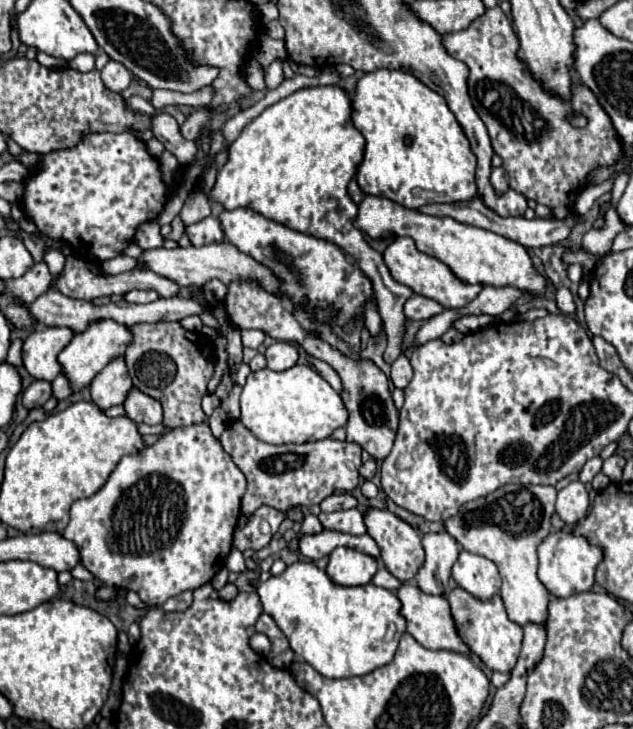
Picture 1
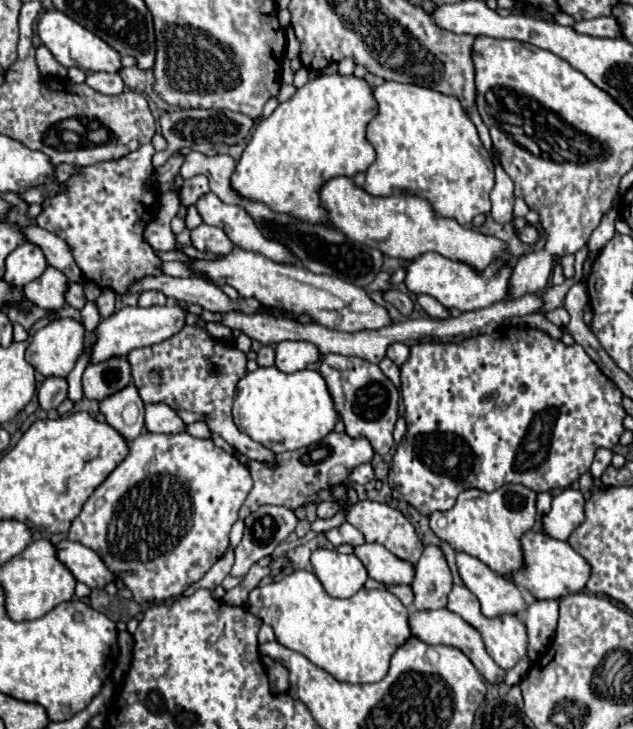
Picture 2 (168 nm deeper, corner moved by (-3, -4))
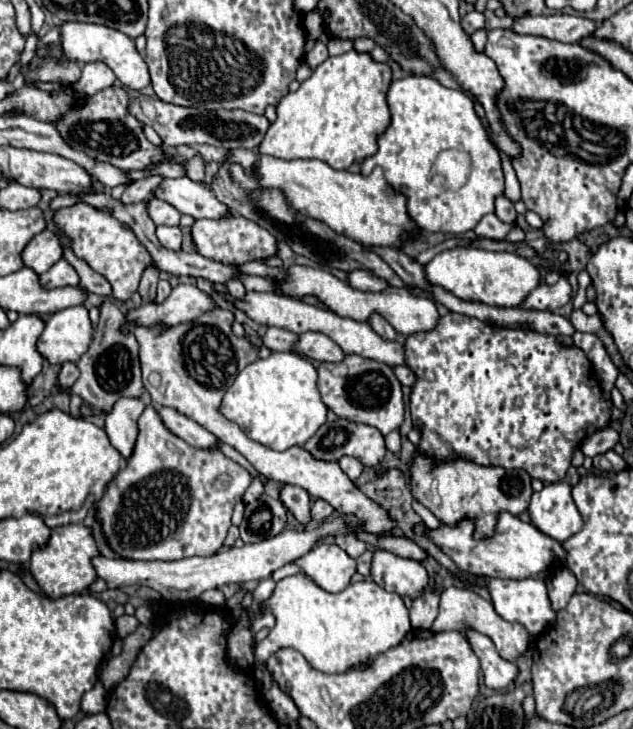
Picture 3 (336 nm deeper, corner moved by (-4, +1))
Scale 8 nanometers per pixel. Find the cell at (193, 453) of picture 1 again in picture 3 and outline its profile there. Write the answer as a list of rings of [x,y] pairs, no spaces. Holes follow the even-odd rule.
[[[147,405],[139,417],[139,435],[127,465],[111,479],[105,495],[95,503],[95,517],[101,523],[107,545],[127,559],[183,559],[189,555],[215,555],[223,547],[231,527],[231,515],[237,501],[251,485],[253,477],[239,463],[227,459],[219,449],[203,451],[191,447],[173,435],[161,421],[153,405]]]

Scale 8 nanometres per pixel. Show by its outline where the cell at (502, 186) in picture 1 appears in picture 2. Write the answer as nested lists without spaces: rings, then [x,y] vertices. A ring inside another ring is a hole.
[[[496,166],[496,186],[490,192],[490,202],[492,202],[492,212],[490,216],[500,222],[508,224],[512,222],[512,208],[514,208],[514,184],[510,176],[504,172],[502,166]]]

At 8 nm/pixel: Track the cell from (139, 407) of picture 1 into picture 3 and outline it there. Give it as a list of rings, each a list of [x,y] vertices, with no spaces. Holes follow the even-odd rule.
[[[157,407],[163,425],[177,437],[181,437],[183,441],[187,441],[193,447],[199,449],[213,449],[217,447],[217,437],[213,433],[209,433],[207,429],[203,429],[199,423],[195,423],[193,419],[185,417],[183,413],[175,411],[173,407]]]

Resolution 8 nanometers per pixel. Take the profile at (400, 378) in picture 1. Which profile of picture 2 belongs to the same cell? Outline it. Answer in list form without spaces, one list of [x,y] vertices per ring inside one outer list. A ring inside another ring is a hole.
[[[394,342],[394,344],[390,344],[388,350],[386,350],[386,356],[388,356],[396,366],[402,366],[402,364],[406,362],[406,356],[408,356],[408,354],[410,354],[410,350],[408,350],[408,346],[402,344],[402,342]]]

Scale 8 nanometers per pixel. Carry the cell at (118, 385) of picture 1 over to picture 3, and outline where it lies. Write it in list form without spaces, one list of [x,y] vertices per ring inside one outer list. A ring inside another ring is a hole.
[[[123,397],[105,417],[105,431],[111,445],[127,459],[137,439],[137,419],[145,409],[145,401],[139,397]]]

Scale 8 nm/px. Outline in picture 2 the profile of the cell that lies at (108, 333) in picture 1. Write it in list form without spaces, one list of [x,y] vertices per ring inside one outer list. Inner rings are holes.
[[[164,304],[164,306],[150,306],[150,308],[126,306],[98,324],[96,328],[98,342],[92,348],[92,362],[102,362],[108,360],[110,356],[122,356],[122,354],[126,356],[134,348],[144,348],[164,342],[174,334],[178,334],[184,328],[184,324],[186,324],[186,310],[180,304],[170,304],[170,306]]]

